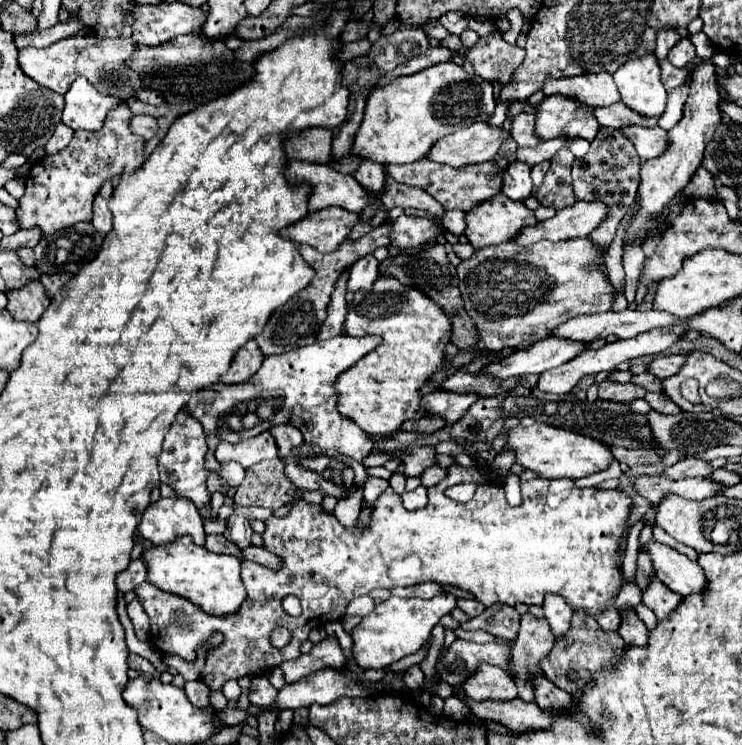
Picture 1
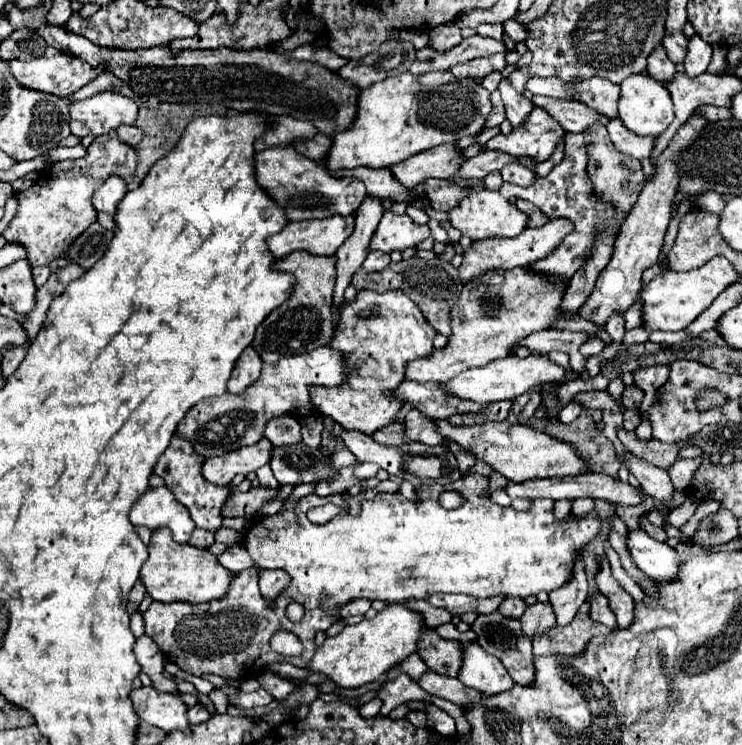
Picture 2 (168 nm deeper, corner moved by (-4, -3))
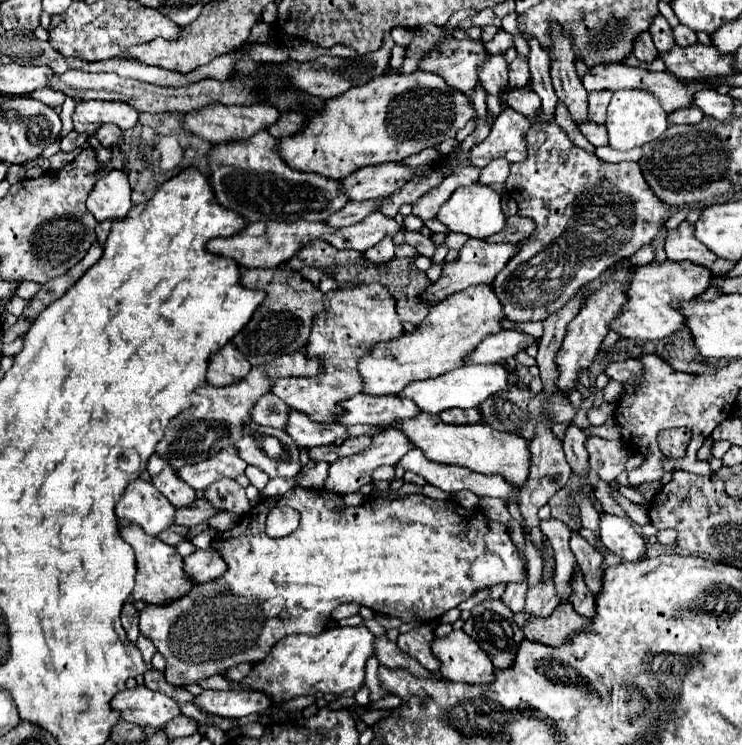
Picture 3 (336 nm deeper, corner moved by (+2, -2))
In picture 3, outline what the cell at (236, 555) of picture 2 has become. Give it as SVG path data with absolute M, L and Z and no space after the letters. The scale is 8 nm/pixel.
M206 548L206 550L196 550L194 554L184 558L184 566L186 566L186 574L190 580L194 582L208 582L208 580L216 580L218 576L222 576L226 572L226 562L220 556L220 552Z

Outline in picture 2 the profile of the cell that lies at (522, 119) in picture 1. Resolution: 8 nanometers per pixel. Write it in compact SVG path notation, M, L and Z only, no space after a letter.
M502 79L500 85L498 85L498 91L502 93L502 103L504 103L504 109L506 109L506 117L508 121L512 123L512 127L518 127L524 117L532 111L532 103L528 99L524 99L512 85L508 79Z

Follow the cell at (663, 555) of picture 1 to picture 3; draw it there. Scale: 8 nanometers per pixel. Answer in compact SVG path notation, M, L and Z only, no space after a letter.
M612 514L600 516L600 538L604 546L624 562L638 562L646 558L646 540L626 518Z

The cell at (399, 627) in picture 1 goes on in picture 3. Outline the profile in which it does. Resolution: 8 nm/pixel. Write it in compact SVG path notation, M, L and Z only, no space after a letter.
M364 624L328 628L316 636L292 634L280 640L280 644L276 644L276 648L272 648L272 652L252 668L242 684L272 696L276 718L280 716L280 702L292 696L346 690L358 692L364 686L366 662L374 656L374 640L376 636Z

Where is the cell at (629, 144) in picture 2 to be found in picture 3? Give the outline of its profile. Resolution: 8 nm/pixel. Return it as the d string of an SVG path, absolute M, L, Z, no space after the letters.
M588 122L588 124L578 124L580 132L588 138L588 142L592 146L608 146L608 132L604 124L596 124L596 122Z

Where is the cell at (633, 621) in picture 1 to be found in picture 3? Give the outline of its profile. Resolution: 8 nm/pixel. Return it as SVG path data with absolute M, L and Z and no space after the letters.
M576 532L570 538L570 546L572 546L572 552L574 552L578 564L580 564L580 572L584 574L586 586L592 590L594 596L598 596L602 590L602 578L604 578L604 570L602 570L604 558L592 544L588 544Z

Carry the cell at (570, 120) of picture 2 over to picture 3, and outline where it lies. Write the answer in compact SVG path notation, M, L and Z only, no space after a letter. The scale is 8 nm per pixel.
M524 86L508 92L508 106L524 116L536 116L538 110L542 108L542 100L532 88Z

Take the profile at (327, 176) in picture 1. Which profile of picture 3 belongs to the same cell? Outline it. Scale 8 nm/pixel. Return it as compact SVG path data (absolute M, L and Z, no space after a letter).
M258 132L244 144L216 144L210 150L208 162L212 170L212 186L220 198L220 204L240 212L250 222L328 220L332 212L340 210L348 202L342 184L320 174L292 170L280 158L278 144L280 140L272 138L268 132Z

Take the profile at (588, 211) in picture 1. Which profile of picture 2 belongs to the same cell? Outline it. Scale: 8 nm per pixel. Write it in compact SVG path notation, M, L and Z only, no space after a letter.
M554 219L548 221L544 227L538 229L530 229L526 227L518 237L506 239L506 237L490 237L490 239L482 239L482 241L474 241L462 255L462 265L458 267L458 275L462 283L470 283L474 277L488 273L488 271L510 271L514 267L526 267L532 261L546 257L546 253L552 253L558 243L562 241L562 237L566 237L566 233L570 233L574 229L574 225L570 221L562 221L562 219Z

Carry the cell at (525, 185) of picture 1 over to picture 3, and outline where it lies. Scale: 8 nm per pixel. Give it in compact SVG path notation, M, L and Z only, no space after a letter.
M496 158L492 160L492 164L482 168L480 182L482 184L504 184L508 176L510 176L510 162L504 158Z

